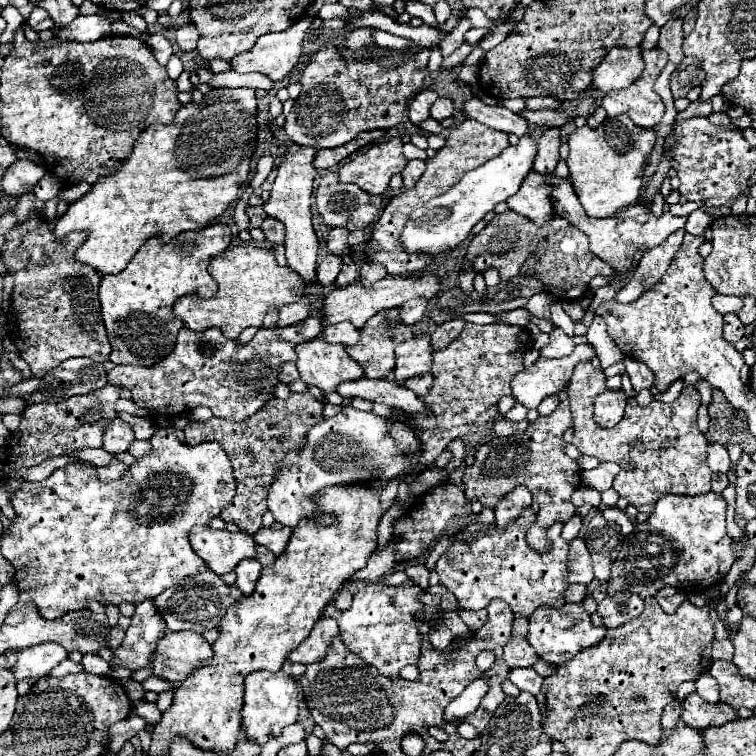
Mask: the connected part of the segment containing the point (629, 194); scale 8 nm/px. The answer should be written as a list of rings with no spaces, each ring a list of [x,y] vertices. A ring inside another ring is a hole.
[[[626,115],[606,121],[608,121],[608,133],[606,123],[602,123],[596,129],[584,125],[582,129],[576,129],[568,139],[570,183],[582,207],[586,209],[586,215],[598,219],[610,217],[620,207],[630,207],[638,201],[646,159],[656,143],[656,133],[652,129],[636,127]]]

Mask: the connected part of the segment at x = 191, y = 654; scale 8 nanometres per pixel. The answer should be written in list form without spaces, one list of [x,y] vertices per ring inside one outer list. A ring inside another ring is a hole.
[[[194,631],[168,633],[168,637],[162,637],[156,645],[156,653],[152,655],[152,673],[178,687],[178,683],[198,667],[198,663],[204,663],[210,657],[212,647],[202,635]],[[160,655],[166,659],[158,659]]]

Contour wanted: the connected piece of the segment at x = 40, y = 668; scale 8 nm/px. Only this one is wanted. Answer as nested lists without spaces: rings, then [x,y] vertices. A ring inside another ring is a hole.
[[[42,643],[30,649],[18,651],[18,661],[14,665],[14,675],[18,681],[22,679],[40,679],[46,677],[68,653],[58,643]]]

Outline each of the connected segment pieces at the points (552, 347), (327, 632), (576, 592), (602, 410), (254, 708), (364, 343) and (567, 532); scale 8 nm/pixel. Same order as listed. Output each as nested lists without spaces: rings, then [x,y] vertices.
[[[556,327],[550,333],[548,345],[540,349],[540,355],[542,357],[564,357],[564,355],[570,355],[572,351],[574,351],[574,341],[560,327]]]
[[[320,617],[312,633],[304,639],[304,643],[298,645],[298,649],[288,655],[288,659],[304,665],[316,663],[318,659],[322,659],[322,655],[326,655],[334,635],[338,635],[338,623],[334,623],[332,617]]]
[[[568,585],[566,603],[582,603],[582,599],[586,597],[586,591],[588,591],[586,585]]]
[[[604,391],[594,399],[594,419],[600,427],[614,427],[624,417],[624,407],[630,397],[622,391]]]
[[[254,671],[246,677],[244,685],[246,685],[246,691],[244,691],[244,709],[242,709],[242,715],[244,715],[242,729],[252,741],[256,741],[258,745],[264,745],[270,739],[280,737],[286,725],[292,725],[298,721],[298,711],[300,711],[298,687],[292,675],[286,675],[284,671],[278,671],[278,673]]]
[[[382,311],[382,315],[374,315],[374,319],[368,319],[366,327],[360,329],[360,341],[354,347],[346,347],[346,353],[364,369],[364,375],[368,379],[384,379],[394,369],[394,347],[406,339],[414,337],[414,329],[410,325],[404,325],[398,321],[398,311]]]
[[[574,515],[574,517],[564,525],[562,537],[564,537],[566,541],[572,541],[574,537],[578,537],[580,529],[582,529],[582,517],[580,517],[580,515]]]

